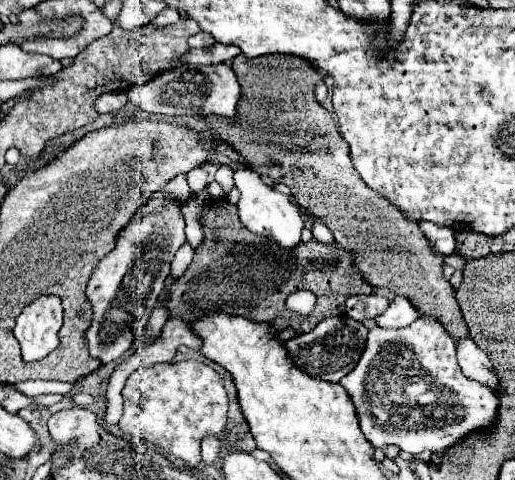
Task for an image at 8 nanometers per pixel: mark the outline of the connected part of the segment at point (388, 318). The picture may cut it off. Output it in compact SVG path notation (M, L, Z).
M394 297L394 301L388 305L388 309L384 313L380 313L378 317L374 317L374 321L380 327L392 327L392 329L396 329L396 327L408 327L418 317L420 315L412 307L412 303L408 303L402 297Z

